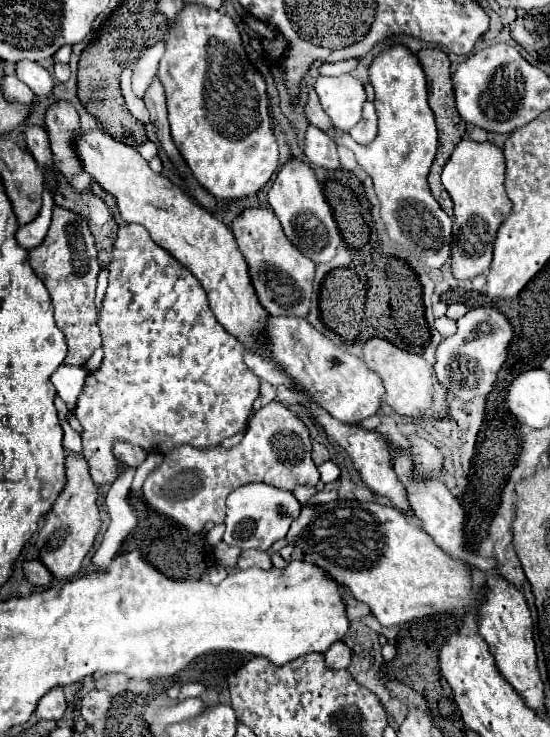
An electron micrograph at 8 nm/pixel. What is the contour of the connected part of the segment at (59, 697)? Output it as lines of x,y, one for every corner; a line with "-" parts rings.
55,687
53,691
49,691
41,703
37,705
35,709
35,715
39,719
53,719
53,721
59,721
65,713
65,707
67,707
67,701
65,701
65,695
63,695
63,689
61,687

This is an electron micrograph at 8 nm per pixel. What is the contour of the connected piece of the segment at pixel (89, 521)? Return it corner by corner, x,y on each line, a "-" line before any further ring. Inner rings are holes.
67,453
67,481
59,497
55,499
51,511
45,517
43,527
37,533
39,561
49,569
53,581
75,577
81,569
83,557
91,551
95,535
99,533
101,519
97,507
97,489
89,475
89,467
81,455

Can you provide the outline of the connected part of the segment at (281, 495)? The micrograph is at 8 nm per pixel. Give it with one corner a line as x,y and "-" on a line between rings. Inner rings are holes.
249,483
233,491
227,499
227,531
223,541
239,549
261,549
267,551
277,539
285,539
293,519
301,513
301,503
293,497
291,491
277,489
265,483

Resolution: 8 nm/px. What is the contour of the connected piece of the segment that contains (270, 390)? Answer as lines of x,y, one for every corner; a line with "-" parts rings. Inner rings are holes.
261,381
261,387
259,387
259,391
261,391
261,395
257,397
257,401
255,401
255,405
253,405
253,411
261,409
263,405
271,403
271,401
277,397
277,393
275,393
275,387
273,387
273,385
269,385
267,381

